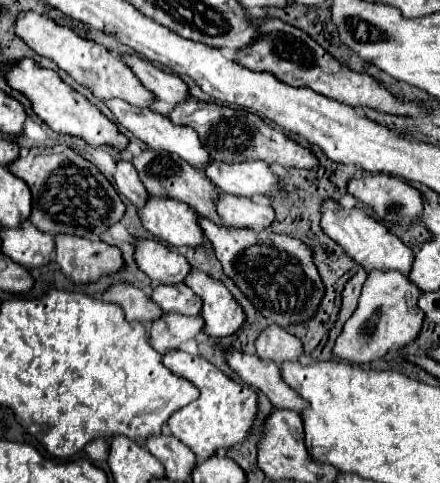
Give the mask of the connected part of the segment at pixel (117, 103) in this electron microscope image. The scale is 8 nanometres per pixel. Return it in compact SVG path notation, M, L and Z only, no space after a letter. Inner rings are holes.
M111 98L105 102L105 106L115 114L117 122L121 126L125 126L133 136L137 136L141 142L145 142L149 148L155 148L155 150L165 150L165 152L171 152L171 154L177 154L181 156L185 162L189 162L191 166L195 166L197 170L205 170L205 166L209 164L209 154L207 150L203 148L203 144L199 142L197 138L197 132L193 128L187 128L187 126L175 126L171 124L171 120L167 116L161 116L149 108L137 108L137 106L131 106L129 102L125 100L119 100L119 98Z

